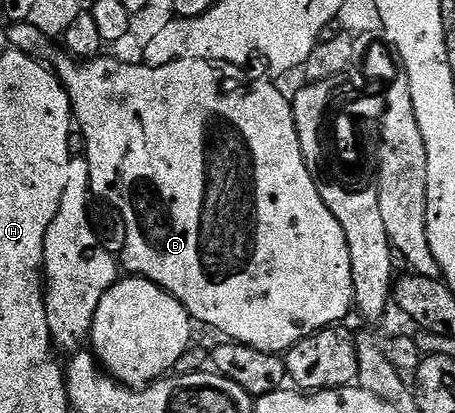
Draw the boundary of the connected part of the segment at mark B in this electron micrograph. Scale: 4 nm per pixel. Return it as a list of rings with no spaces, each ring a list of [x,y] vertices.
[[[60,53],[53,61],[53,69],[59,76],[59,82],[67,90],[78,133],[83,135],[89,190],[92,195],[100,194],[125,226],[127,235],[121,253],[121,266],[122,269],[123,266],[127,269],[124,271],[128,275],[149,280],[172,294],[198,325],[200,322],[203,326],[212,326],[217,333],[224,334],[224,339],[257,348],[266,354],[282,355],[311,334],[342,323],[343,317],[352,313],[355,293],[349,244],[345,240],[345,232],[341,232],[341,224],[337,224],[333,212],[329,212],[329,208],[325,208],[325,200],[321,200],[321,192],[301,152],[301,140],[297,136],[291,103],[282,89],[267,90],[267,86],[263,86],[259,94],[231,102],[231,98],[219,98],[215,74],[211,74],[211,70],[207,70],[201,60],[186,58],[164,66],[149,66],[123,63],[114,56],[98,56],[80,61],[66,53]]]

